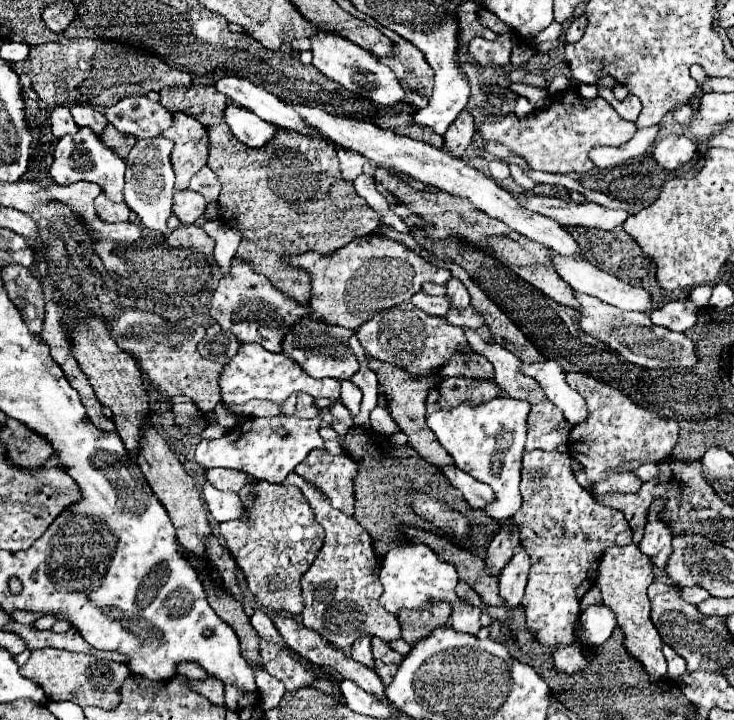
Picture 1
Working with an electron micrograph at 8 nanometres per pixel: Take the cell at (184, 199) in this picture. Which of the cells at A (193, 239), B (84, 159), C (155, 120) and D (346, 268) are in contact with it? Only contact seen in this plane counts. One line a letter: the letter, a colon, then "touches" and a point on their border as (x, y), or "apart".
A: touches (189, 224)
B: apart
C: apart
D: apart

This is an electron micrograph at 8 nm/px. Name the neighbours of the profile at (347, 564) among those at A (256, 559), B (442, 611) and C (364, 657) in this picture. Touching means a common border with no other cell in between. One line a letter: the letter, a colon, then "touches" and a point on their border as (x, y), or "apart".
A: touches (322, 541)
B: touches (399, 625)
C: touches (359, 638)

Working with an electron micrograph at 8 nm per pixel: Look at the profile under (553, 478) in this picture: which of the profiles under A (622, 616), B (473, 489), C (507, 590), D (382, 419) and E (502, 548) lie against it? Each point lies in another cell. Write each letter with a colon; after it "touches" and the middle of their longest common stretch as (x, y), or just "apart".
A: touches (603, 554)
B: apart
C: touches (527, 574)
D: apart
E: touches (518, 531)

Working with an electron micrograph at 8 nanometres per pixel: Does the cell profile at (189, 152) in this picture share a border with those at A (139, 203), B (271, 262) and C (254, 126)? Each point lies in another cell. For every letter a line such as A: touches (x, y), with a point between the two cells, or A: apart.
A: touches (170, 159)
B: touches (208, 146)
C: apart

